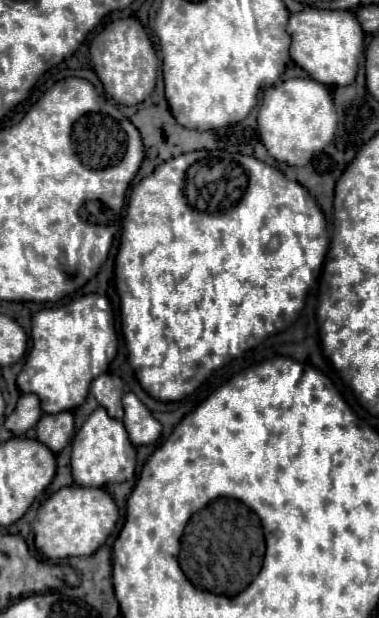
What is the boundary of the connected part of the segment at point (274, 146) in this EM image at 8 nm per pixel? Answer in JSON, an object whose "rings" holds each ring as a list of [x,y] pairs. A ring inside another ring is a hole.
{"rings":[[[292,78],[272,90],[266,88],[258,110],[258,130],[260,140],[272,158],[290,166],[304,166],[334,138],[336,110],[330,88],[312,78]]]}

